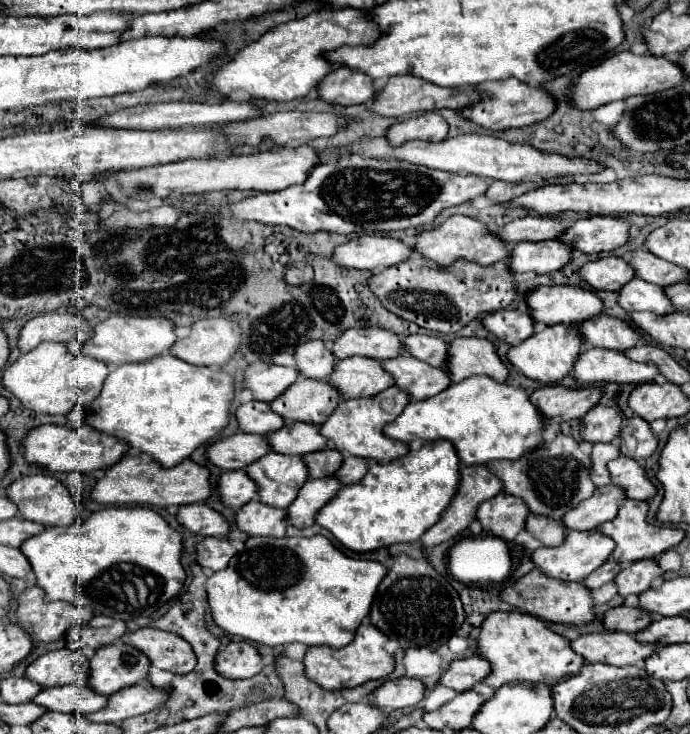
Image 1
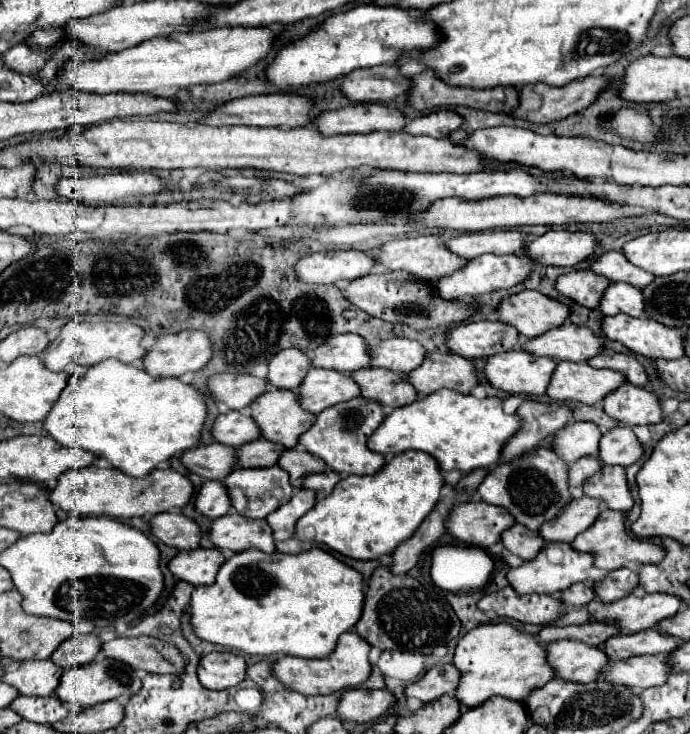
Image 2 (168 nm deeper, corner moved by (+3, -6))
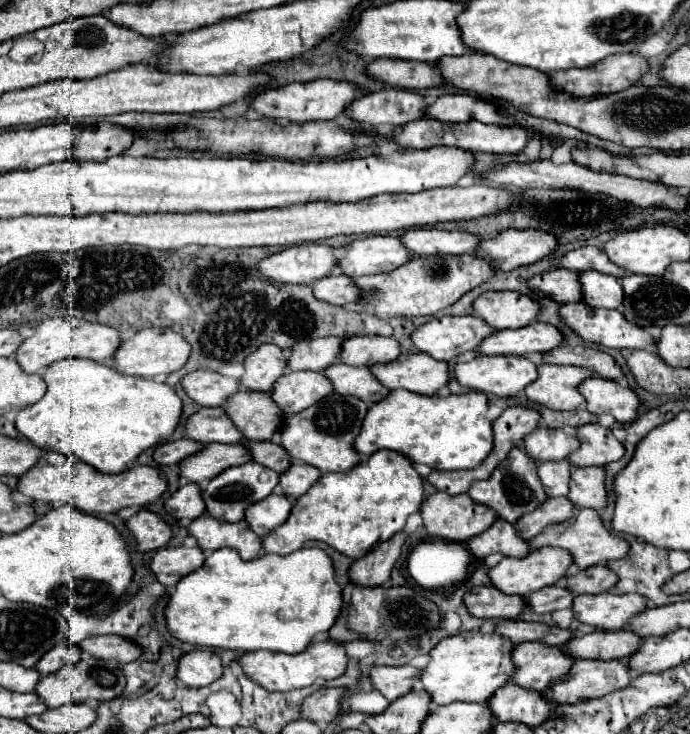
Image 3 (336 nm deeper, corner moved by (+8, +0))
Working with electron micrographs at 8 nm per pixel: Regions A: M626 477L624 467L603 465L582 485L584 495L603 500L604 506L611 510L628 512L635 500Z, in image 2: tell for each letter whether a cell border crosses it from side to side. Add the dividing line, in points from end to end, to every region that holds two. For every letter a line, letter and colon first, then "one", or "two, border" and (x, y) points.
A: one

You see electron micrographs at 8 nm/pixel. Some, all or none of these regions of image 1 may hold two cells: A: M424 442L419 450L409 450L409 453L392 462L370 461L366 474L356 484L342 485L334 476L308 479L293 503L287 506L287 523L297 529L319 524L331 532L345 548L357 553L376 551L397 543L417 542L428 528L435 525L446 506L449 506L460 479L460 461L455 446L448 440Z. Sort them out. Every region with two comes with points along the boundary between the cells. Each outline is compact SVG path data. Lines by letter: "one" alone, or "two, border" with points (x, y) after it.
A: two, border (342, 485), (315, 514), (315, 522)

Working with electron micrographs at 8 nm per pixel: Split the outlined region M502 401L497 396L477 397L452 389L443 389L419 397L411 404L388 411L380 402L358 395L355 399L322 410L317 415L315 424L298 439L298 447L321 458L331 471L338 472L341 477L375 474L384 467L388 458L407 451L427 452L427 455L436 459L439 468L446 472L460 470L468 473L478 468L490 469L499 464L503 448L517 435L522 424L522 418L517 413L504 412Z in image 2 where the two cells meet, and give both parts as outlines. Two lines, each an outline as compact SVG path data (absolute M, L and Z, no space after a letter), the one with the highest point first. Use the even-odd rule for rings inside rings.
M452 389L438 390L433 394L419 397L411 404L388 411L382 425L367 439L367 446L373 452L379 452L386 458L401 455L401 452L407 451L427 452L427 455L436 459L439 468L446 472L460 470L460 472L468 473L478 468L490 469L499 464L503 448L517 435L522 424L522 418L517 413L504 412L502 401L497 396L477 397Z
M358 395L355 399L322 410L315 424L298 439L298 447L321 458L331 471L338 472L341 477L375 474L384 467L388 458L370 450L367 439L382 425L387 413L380 402Z

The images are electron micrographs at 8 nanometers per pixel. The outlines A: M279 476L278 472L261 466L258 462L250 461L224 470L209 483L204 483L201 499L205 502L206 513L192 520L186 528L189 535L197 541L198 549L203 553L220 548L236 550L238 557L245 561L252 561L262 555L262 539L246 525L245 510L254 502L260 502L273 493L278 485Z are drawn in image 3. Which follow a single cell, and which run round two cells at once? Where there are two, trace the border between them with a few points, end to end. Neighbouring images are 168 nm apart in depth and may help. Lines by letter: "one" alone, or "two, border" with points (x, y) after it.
A: two, border (206, 513), (223, 521), (234, 522), (240, 519), (243, 520)

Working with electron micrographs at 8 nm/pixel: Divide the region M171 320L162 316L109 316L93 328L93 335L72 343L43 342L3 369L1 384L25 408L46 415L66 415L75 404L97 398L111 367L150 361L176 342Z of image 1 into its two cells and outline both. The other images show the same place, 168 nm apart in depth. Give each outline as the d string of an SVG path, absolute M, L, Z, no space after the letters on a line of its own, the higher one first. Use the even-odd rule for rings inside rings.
M109 316L93 328L93 335L84 341L67 343L71 353L94 358L99 362L116 367L121 364L150 361L165 354L176 342L177 336L173 331L175 326L171 320L162 316Z
M43 342L3 369L1 384L29 410L46 415L66 415L75 404L97 398L110 369L110 365L94 358L71 353L67 343Z

